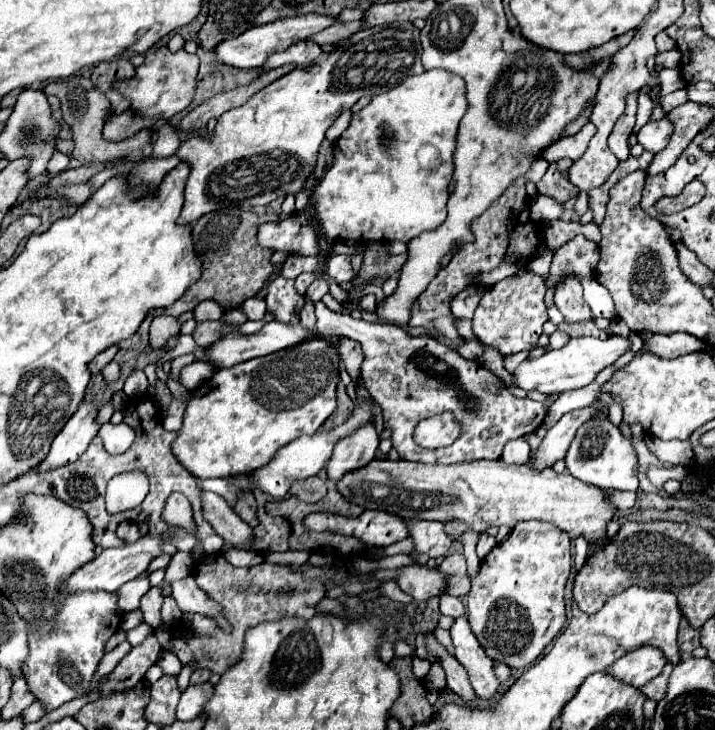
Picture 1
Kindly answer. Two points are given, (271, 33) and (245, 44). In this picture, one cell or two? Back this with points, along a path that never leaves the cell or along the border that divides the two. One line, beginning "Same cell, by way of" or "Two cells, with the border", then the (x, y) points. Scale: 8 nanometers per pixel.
Same cell, by way of (258, 34)

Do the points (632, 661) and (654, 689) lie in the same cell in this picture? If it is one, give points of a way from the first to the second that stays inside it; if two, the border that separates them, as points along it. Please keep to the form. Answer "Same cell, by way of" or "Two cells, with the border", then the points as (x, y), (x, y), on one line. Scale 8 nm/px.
Two cells, with the border (639, 689), (647, 684), (649, 680), (658, 676), (663, 666), (668, 663)

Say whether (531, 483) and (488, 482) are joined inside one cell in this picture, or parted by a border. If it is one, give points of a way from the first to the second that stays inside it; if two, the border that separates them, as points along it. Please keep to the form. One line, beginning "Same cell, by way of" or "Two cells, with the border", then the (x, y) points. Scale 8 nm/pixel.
Same cell, by way of (510, 476)

